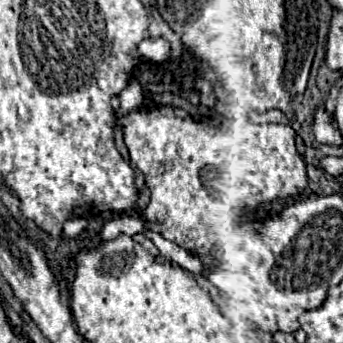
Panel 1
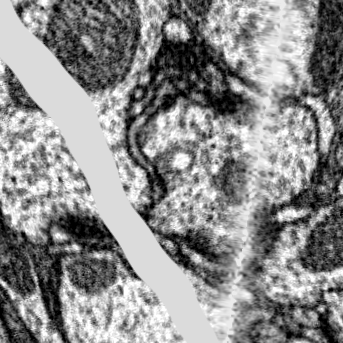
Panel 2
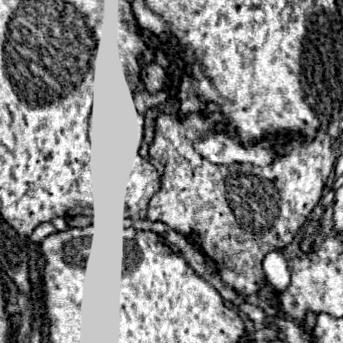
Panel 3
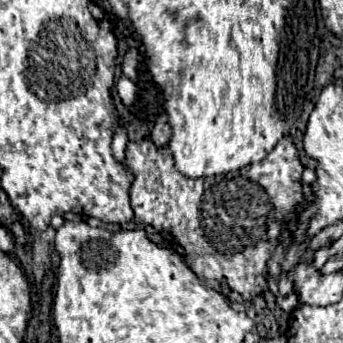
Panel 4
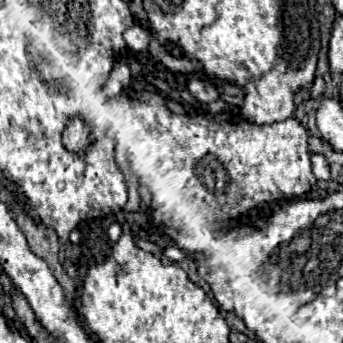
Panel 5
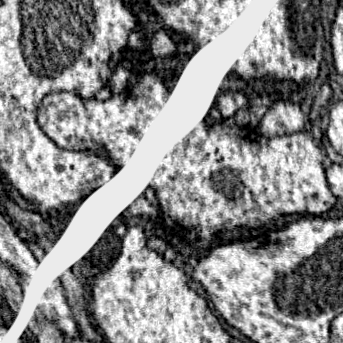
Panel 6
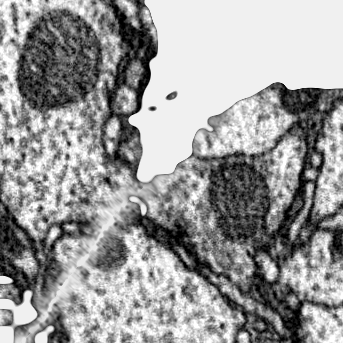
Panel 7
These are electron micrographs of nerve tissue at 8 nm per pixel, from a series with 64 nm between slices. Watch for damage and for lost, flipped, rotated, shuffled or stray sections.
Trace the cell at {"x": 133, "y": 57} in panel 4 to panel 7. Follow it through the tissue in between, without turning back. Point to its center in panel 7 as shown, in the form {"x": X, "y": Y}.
{"x": 135, "y": 71}

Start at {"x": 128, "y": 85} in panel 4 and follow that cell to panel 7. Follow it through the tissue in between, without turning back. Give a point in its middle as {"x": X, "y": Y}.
{"x": 126, "y": 102}

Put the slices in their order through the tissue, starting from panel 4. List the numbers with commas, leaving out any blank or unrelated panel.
4, 7, 3, 2, 1, 5, 6

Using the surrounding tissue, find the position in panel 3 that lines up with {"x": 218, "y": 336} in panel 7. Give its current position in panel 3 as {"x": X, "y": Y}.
{"x": 220, "y": 341}

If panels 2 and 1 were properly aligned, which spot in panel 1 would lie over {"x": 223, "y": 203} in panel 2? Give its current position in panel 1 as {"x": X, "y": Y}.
{"x": 201, "y": 207}

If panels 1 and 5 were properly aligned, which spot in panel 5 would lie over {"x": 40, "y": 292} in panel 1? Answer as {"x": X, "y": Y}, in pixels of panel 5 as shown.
{"x": 44, "y": 291}

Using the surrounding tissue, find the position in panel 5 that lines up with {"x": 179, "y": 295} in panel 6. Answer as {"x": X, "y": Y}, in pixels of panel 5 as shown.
{"x": 178, "y": 293}

